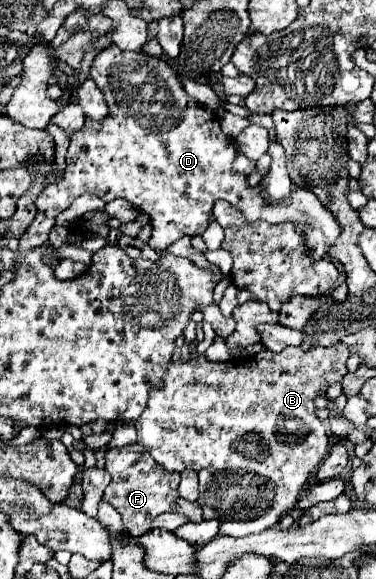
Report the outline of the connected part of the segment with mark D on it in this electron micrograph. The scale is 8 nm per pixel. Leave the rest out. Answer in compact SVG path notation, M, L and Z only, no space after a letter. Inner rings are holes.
M112 43L110 47L100 51L100 55L94 59L90 67L90 77L98 85L98 89L104 93L110 115L102 121L88 119L86 125L72 135L72 143L66 153L66 175L60 183L48 185L34 201L38 213L24 235L19 238L18 251L30 251L46 243L50 229L56 225L56 215L68 209L74 197L84 195L84 193L94 193L104 203L110 203L116 197L124 197L134 207L150 215L152 237L148 245L154 251L168 249L174 241L182 239L184 235L202 235L204 229L208 227L208 213L212 211L214 201L226 199L232 205L236 205L246 215L248 221L264 219L268 223L282 223L282 221L298 223L306 237L306 253L312 253L312 257L318 257L318 259L324 259L328 255L330 245L340 235L340 225L336 217L326 207L322 207L320 199L310 189L294 185L290 199L276 205L268 205L260 197L258 187L248 187L246 177L240 173L234 173L232 169L236 147L222 133L218 117L210 109L198 105L184 91L178 79L178 73L164 59L156 59L156 57L148 57L144 53L132 53L132 51L120 53L120 49L114 47Z

